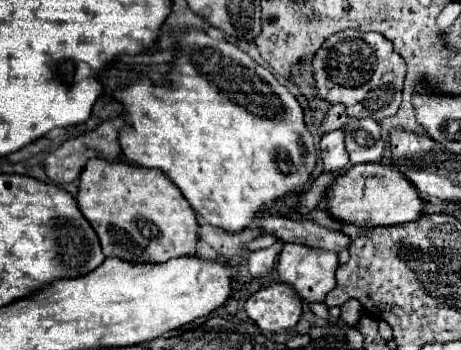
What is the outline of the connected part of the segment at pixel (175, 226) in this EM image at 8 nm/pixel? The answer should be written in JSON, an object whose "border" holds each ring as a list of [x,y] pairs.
{"border":[[[97,158],[89,160],[81,172],[77,204],[95,228],[107,258],[133,264],[163,264],[171,258],[195,256],[197,252],[197,214],[161,170]]]}

